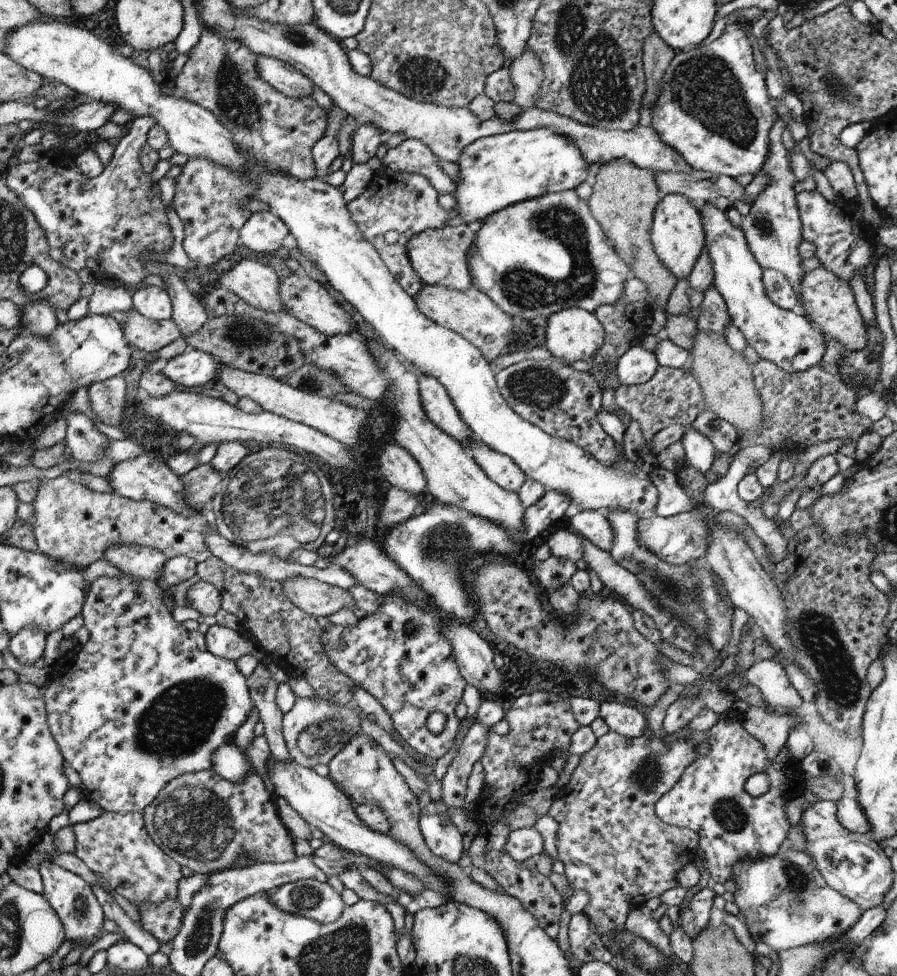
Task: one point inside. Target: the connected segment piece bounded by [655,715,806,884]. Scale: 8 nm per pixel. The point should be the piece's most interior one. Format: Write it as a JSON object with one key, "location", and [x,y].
{"location":[709,798]}

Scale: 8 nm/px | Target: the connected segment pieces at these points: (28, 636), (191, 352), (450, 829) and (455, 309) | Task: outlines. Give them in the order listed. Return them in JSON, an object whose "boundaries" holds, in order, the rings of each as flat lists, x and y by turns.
{"boundaries":[[[36,626,23,628,11,637,9,650,20,664,33,665,44,654,46,637,47,635]],[[186,347,182,354,167,360,167,366,160,372,175,385,196,388,214,383,218,379,219,362,207,352]],[[450,814,424,815,422,831,428,848,436,856,456,864,462,854,462,836,450,820]],[[423,285,418,295,414,296,420,310,444,328,459,333,473,345,491,362,499,355,510,351,512,342,512,317,505,313,496,303,481,289,475,286,466,290,454,290,442,285]]]}

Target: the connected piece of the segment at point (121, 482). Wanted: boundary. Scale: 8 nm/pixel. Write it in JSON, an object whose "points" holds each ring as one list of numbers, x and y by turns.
{"points":[[141,455,137,458,118,461,112,466,110,474,105,478,112,486,114,493,120,496,129,498,133,501,151,500,159,505,170,507,179,514,198,515,189,507,186,496,186,486,182,482,182,478,168,466,165,461,158,460,156,457,150,455]]}

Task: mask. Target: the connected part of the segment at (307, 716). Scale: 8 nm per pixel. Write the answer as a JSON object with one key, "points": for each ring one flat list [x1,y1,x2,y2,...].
{"points":[[316,694,314,698,299,698,297,703,283,714,281,728,291,760,310,768,316,764,328,764,342,748,348,746,356,733,360,733,360,718,365,717,366,714,354,702,338,705,336,701,320,699]]}

